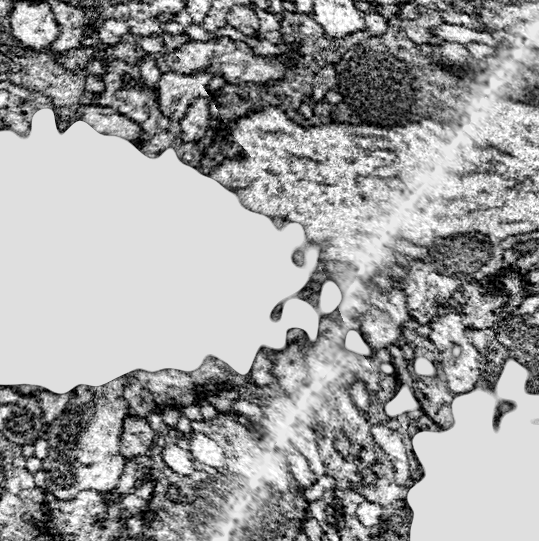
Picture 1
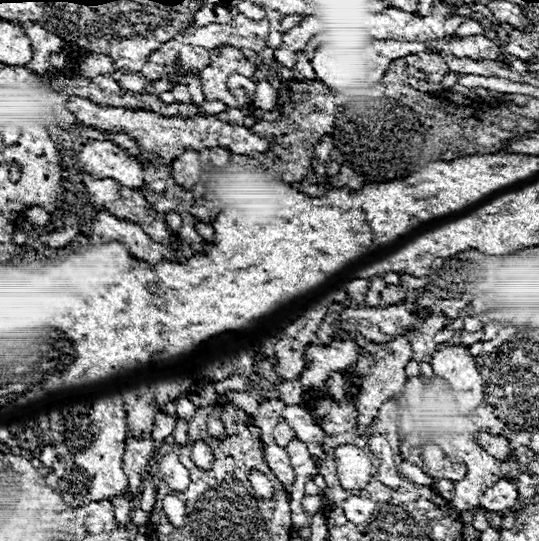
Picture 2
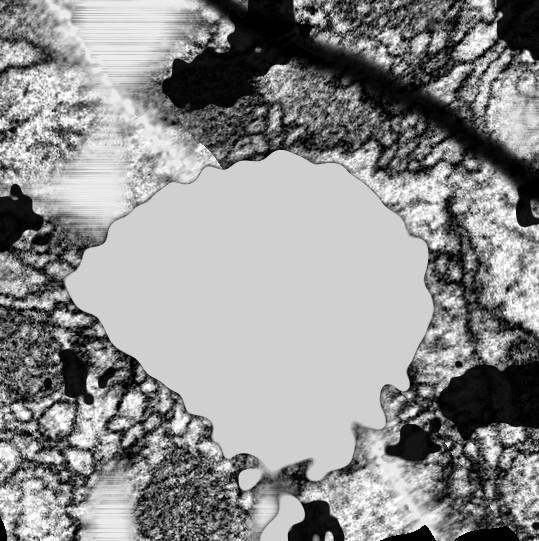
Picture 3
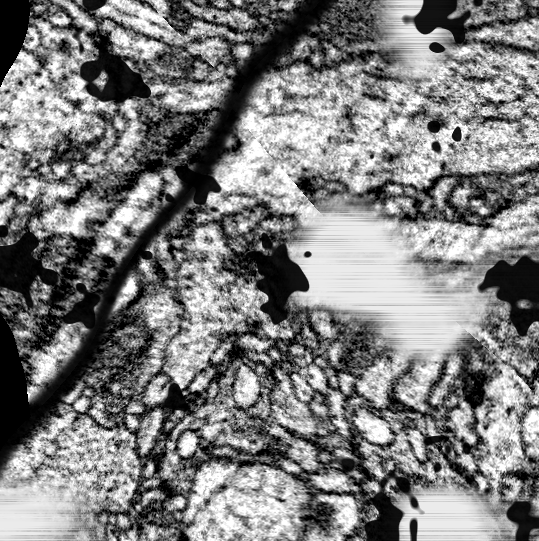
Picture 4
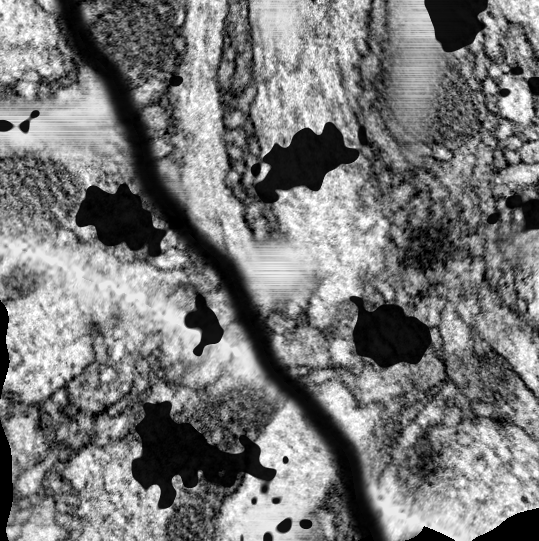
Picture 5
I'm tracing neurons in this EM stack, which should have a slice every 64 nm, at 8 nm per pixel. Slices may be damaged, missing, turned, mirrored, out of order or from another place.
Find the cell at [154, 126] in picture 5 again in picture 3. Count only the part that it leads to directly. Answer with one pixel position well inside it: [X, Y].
[65, 318]

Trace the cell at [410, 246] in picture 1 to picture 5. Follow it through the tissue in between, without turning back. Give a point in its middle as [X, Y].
[233, 118]

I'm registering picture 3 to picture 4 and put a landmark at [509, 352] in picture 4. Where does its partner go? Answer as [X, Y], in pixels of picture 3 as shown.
[49, 394]

